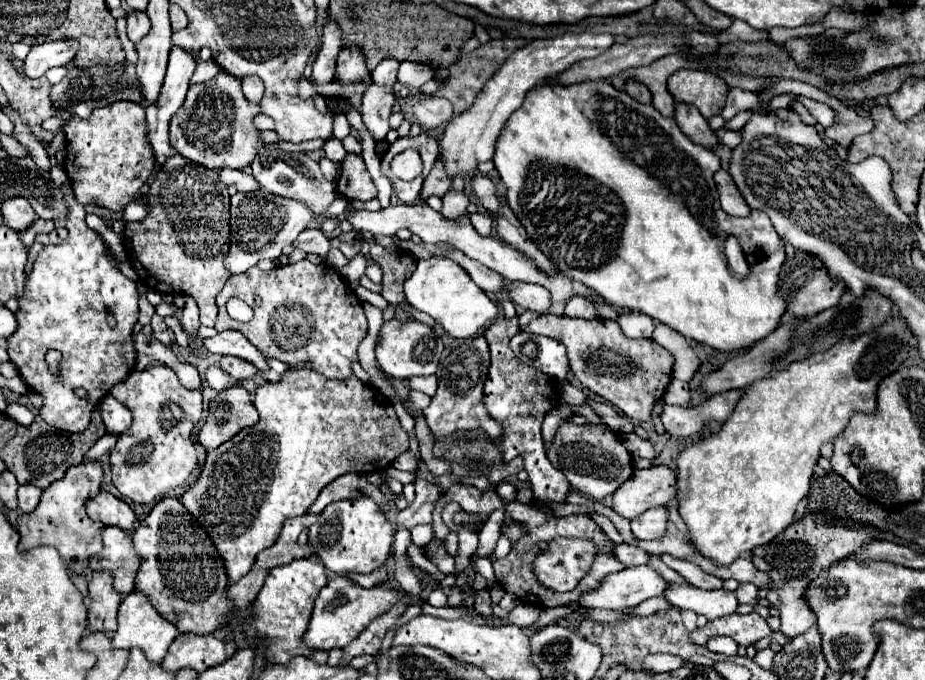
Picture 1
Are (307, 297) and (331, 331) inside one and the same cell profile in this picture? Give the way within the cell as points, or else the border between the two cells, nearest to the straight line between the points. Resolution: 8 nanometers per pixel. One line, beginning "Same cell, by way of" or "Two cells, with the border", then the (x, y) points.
Same cell, by way of (329, 333)

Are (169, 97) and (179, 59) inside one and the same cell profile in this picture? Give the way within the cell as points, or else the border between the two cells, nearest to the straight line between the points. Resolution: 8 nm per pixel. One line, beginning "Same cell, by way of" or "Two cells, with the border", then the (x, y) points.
Same cell, by way of (177, 78)

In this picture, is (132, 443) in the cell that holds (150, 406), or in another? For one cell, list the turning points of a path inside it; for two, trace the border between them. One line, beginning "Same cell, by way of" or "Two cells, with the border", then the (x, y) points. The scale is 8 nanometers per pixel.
Same cell, by way of (133, 441)

